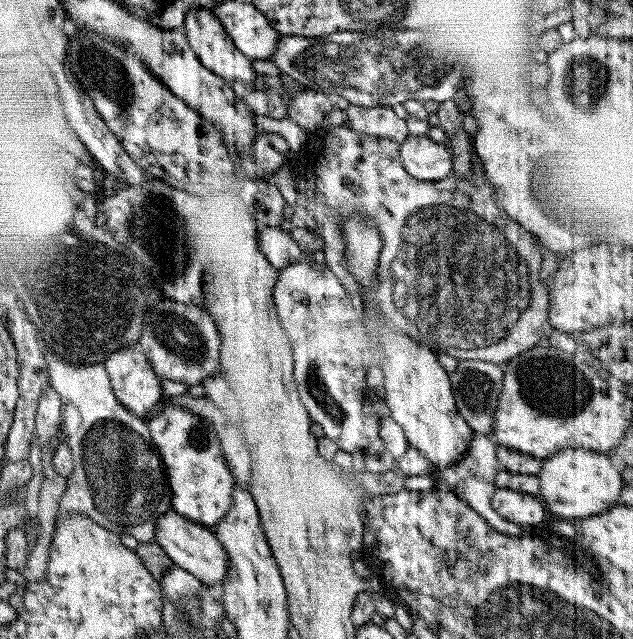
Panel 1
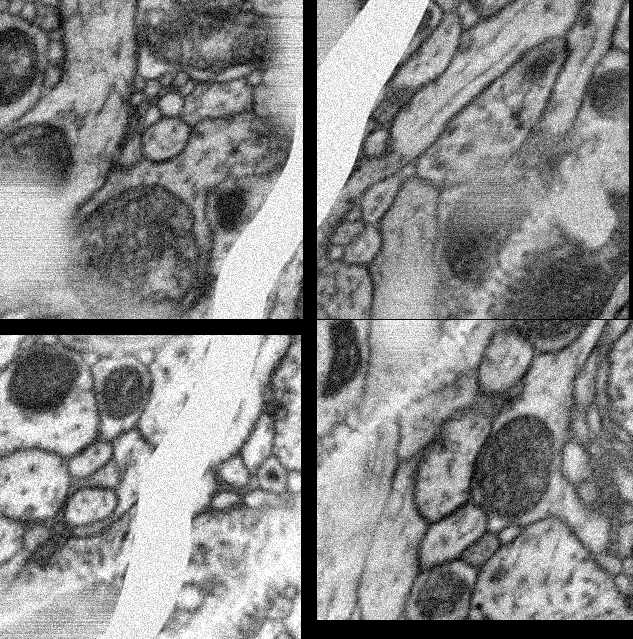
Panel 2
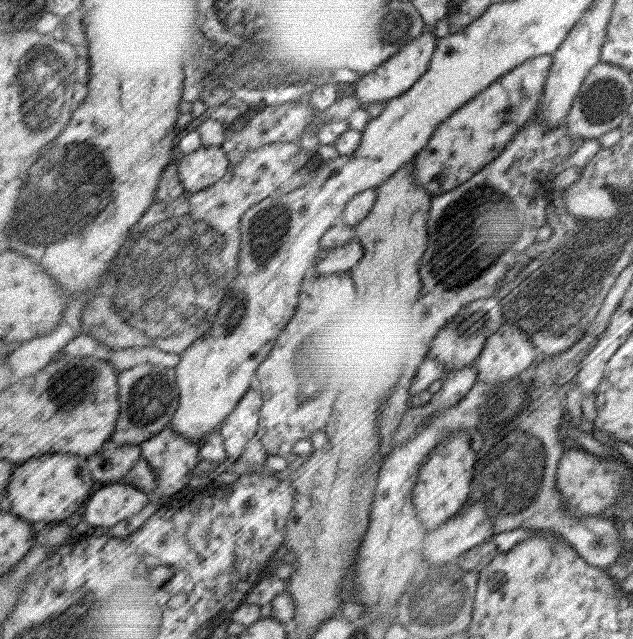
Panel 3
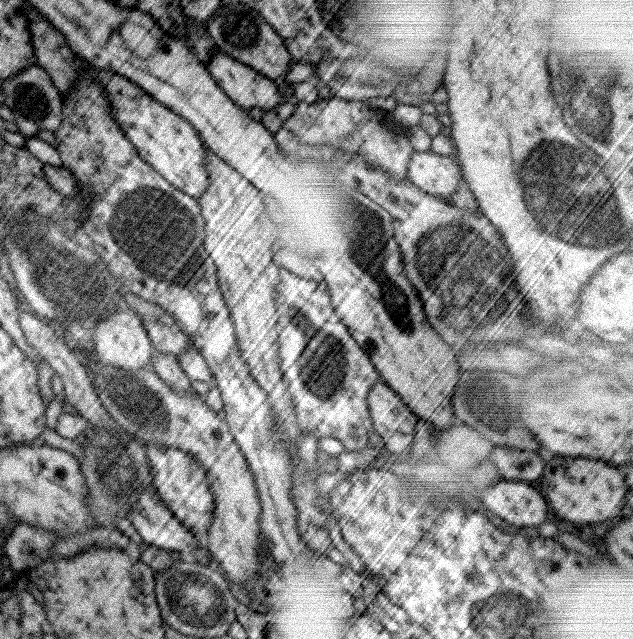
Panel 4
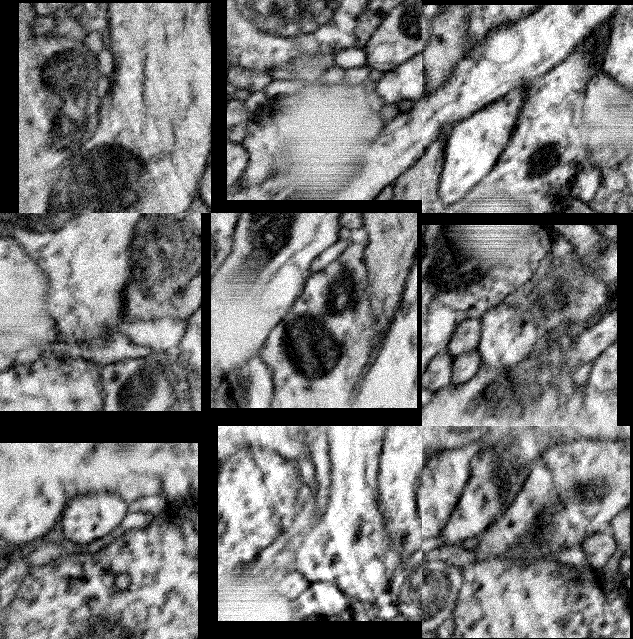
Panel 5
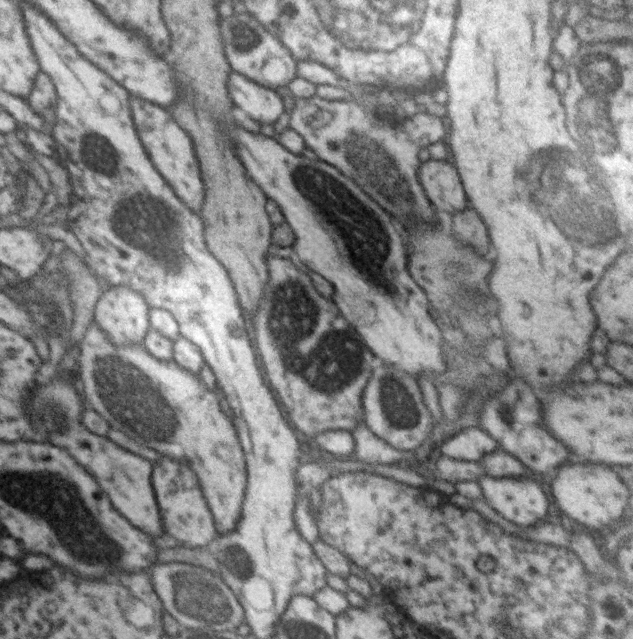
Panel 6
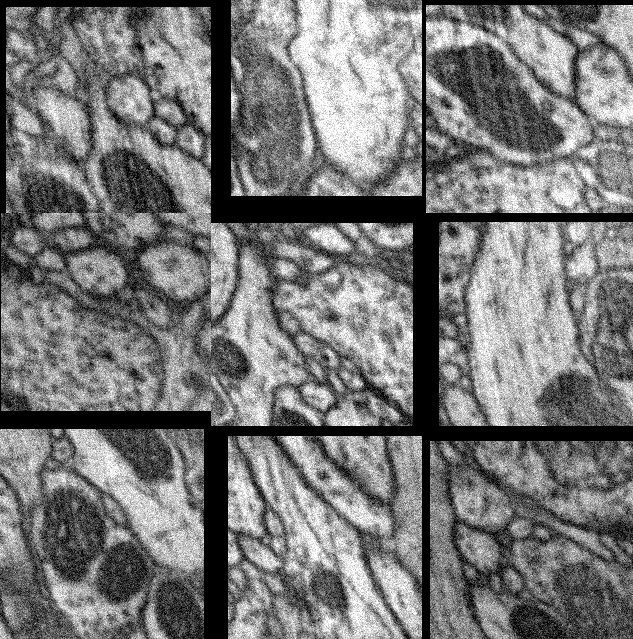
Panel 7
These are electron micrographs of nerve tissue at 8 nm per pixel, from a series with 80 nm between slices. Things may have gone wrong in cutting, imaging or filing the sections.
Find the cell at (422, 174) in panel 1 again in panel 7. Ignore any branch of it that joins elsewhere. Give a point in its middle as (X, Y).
(467, 417)

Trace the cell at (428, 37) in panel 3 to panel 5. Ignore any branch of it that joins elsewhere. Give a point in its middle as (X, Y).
(409, 80)

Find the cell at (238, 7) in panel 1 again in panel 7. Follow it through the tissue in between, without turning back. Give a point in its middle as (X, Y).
(479, 503)

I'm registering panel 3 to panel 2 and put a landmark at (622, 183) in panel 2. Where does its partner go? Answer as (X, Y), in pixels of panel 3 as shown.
(629, 174)

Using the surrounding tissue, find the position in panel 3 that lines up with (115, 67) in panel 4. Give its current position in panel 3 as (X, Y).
(517, 67)

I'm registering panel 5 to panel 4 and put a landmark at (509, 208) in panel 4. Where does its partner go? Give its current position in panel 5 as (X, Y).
(153, 210)

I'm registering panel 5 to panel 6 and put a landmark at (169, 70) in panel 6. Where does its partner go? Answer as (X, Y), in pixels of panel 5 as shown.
(473, 74)

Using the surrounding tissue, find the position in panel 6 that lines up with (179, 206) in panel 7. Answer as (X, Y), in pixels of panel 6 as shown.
(174, 413)

